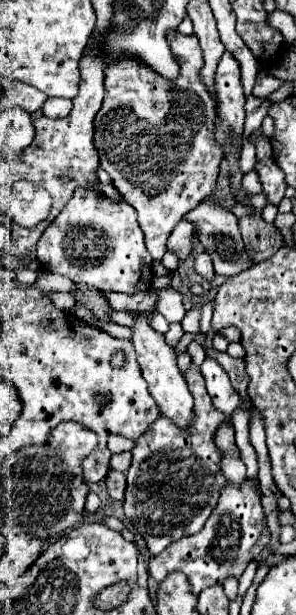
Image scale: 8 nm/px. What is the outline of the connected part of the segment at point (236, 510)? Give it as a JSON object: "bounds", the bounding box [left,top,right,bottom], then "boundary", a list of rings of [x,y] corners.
{"bounds":[148,479,268,595],"boundary":[[[244,479],[242,485],[234,485],[232,481],[226,481],[218,505],[214,507],[202,531],[192,537],[182,537],[166,551],[162,551],[158,557],[152,557],[148,563],[150,577],[156,579],[156,583],[160,583],[164,581],[166,575],[180,571],[188,577],[194,595],[200,595],[208,587],[224,585],[228,577],[240,579],[246,567],[252,563],[250,557],[252,547],[256,545],[262,531],[266,529],[268,517],[262,507],[262,497],[264,493],[260,489],[258,479]]]}

